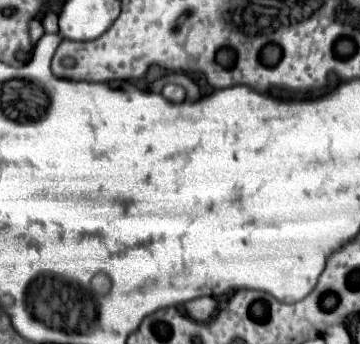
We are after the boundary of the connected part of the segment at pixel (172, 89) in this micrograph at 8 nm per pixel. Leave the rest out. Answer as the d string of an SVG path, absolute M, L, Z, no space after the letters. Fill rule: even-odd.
M167 84L161 94L163 94L167 100L171 100L171 102L183 102L183 100L185 100L185 88L181 88L181 86L177 86L177 84Z

